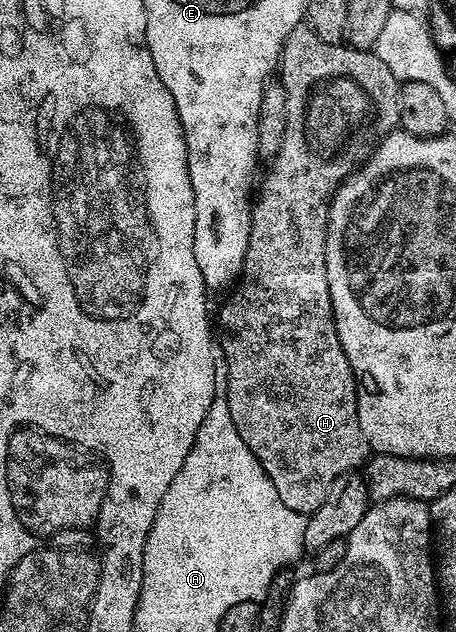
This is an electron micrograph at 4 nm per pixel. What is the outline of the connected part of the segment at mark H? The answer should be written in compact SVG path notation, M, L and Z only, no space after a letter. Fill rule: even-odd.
M298 26L295 30L291 30L291 34L287 34L279 61L279 82L285 87L287 94L287 130L283 133L283 146L279 146L279 154L268 165L269 173L262 180L260 177L259 187L256 189L255 199L251 204L249 245L247 254L243 258L239 283L228 293L230 294L229 301L221 308L219 348L220 351L221 348L225 351L223 363L227 366L227 374L223 381L223 395L227 398L228 409L231 410L231 422L235 422L235 430L239 430L239 438L243 438L251 454L259 458L267 478L271 478L275 490L279 490L279 498L283 498L284 505L289 506L291 510L311 514L319 510L319 506L323 506L327 498L327 490L331 490L331 482L335 482L335 478L348 472L358 471L371 456L367 438L363 438L363 430L359 430L357 379L351 370L351 362L347 362L347 354L343 354L343 346L335 330L331 290L327 282L325 231L329 225L329 201L337 192L337 187L368 160L373 149L380 144L382 136L389 135L400 125L401 90L397 75L387 70L387 66L379 62L379 58L373 51L364 52L358 48L350 48L344 42L340 44L323 42L323 38L319 38L319 34L315 34L315 30L307 26Z

